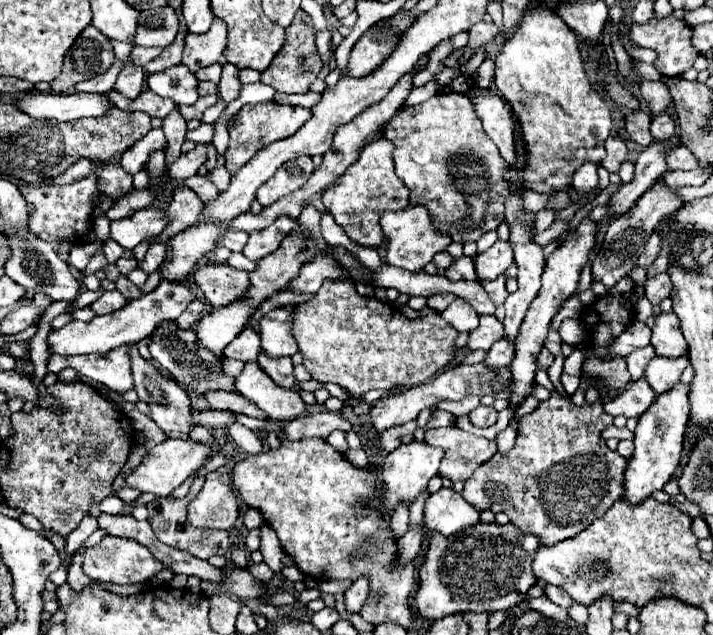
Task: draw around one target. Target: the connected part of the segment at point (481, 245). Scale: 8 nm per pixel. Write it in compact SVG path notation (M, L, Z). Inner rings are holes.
M492 230L484 234L478 242L477 245L477 253L482 253L486 251L490 246L492 246L498 240L498 234L496 230Z

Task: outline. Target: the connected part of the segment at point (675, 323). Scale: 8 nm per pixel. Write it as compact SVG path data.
M660 312L652 326L652 346L658 356L676 358L688 352L686 340L680 332L680 320L674 312Z

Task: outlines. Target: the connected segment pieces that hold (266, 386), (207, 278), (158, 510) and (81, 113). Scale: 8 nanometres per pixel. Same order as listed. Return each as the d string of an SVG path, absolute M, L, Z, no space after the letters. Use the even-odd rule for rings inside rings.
M248 362L236 378L236 390L268 414L270 420L294 420L306 414L306 404L298 392L280 388L270 376L260 372L256 362Z
M228 264L200 266L196 270L194 282L200 286L208 304L214 308L242 300L250 288L250 276Z
M196 478L184 498L180 498L180 500L174 500L174 498L156 498L154 502L146 504L146 508L150 512L148 514L148 522L152 524L152 530L154 530L154 534L156 534L156 538L160 542L164 542L166 546L190 552L196 558L208 560L214 554L226 554L230 550L230 540L228 540L228 532L202 530L202 528L192 528L192 524L188 524L188 520L186 520L186 508L196 498L196 494L200 492L202 484L204 484L204 478Z
M86 92L72 94L20 94L16 108L32 118L72 122L86 116L102 116L110 108L108 94L92 96Z

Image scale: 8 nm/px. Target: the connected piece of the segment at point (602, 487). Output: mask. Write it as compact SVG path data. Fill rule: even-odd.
M552 392L552 396L546 402L540 402L540 406L532 414L520 418L514 448L506 454L496 452L472 474L472 478L466 480L462 492L464 500L480 508L480 512L482 510L506 512L514 526L518 526L524 534L538 536L542 546L554 546L562 540L580 534L598 516L604 516L604 512L616 500L620 500L624 492L622 476L626 460L618 456L618 452L612 452L600 436L602 428L612 424L612 420L614 418L608 416L602 410L602 406L596 404L576 406L572 404L570 396L564 398L560 392Z

